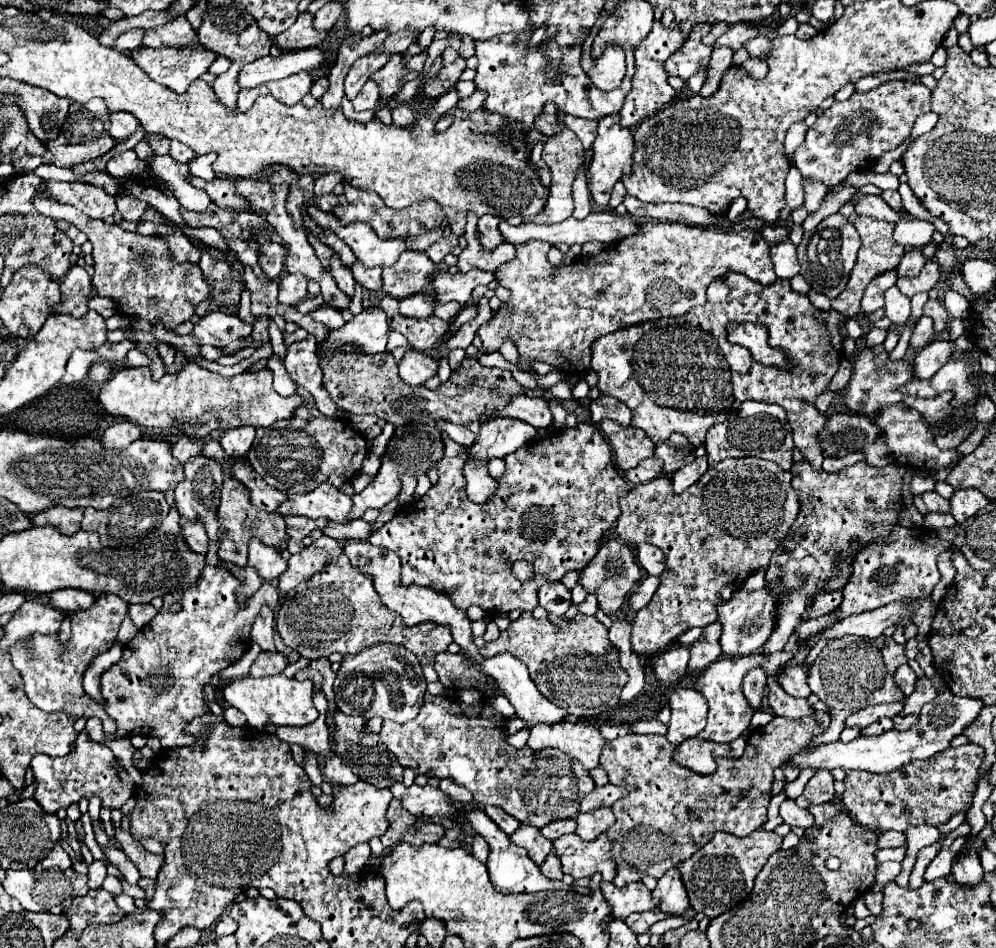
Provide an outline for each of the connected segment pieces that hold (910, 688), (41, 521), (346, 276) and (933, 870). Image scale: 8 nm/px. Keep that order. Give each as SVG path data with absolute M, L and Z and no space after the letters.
M904 664L904 666L900 666L900 668L896 670L894 680L896 680L896 684L900 686L900 690L906 692L906 696L910 696L910 694L914 692L914 686L916 686L916 682L914 682L914 672L912 672L912 668L910 668L908 664Z
M50 506L42 512L32 514L32 522L36 526L52 526L64 534L74 534L80 530L82 508L66 508L66 506Z
M334 252L334 256L332 256L332 260L330 260L330 272L332 272L338 288L340 288L344 294L352 296L352 294L354 294L354 284L356 284L356 280L354 280L354 276L352 276L352 270L342 264L342 260L340 260L340 256L338 256L336 252Z
M960 836L954 840L954 844L948 848L948 850L942 850L932 862L930 866L926 868L926 874L924 874L924 880L926 882L934 882L942 876L948 876L950 874L950 868L952 868L952 860L956 856L956 852L962 848L962 844L966 842L966 836Z

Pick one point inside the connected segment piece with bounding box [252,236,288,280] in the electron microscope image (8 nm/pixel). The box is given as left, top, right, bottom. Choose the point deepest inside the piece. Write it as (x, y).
(273, 255)

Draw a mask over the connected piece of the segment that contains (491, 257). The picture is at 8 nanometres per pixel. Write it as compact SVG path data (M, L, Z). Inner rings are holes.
M473 212L467 213L464 234L467 246L459 255L457 264L459 271L463 273L473 268L496 272L502 264L516 258L516 248L512 244L500 244L494 250L484 250L484 246L476 238L478 220Z

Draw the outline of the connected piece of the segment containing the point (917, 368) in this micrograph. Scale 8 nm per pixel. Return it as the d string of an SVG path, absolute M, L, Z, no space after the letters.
M934 340L924 346L914 358L914 376L916 378L932 378L944 364L950 360L954 352L954 342L948 340Z

